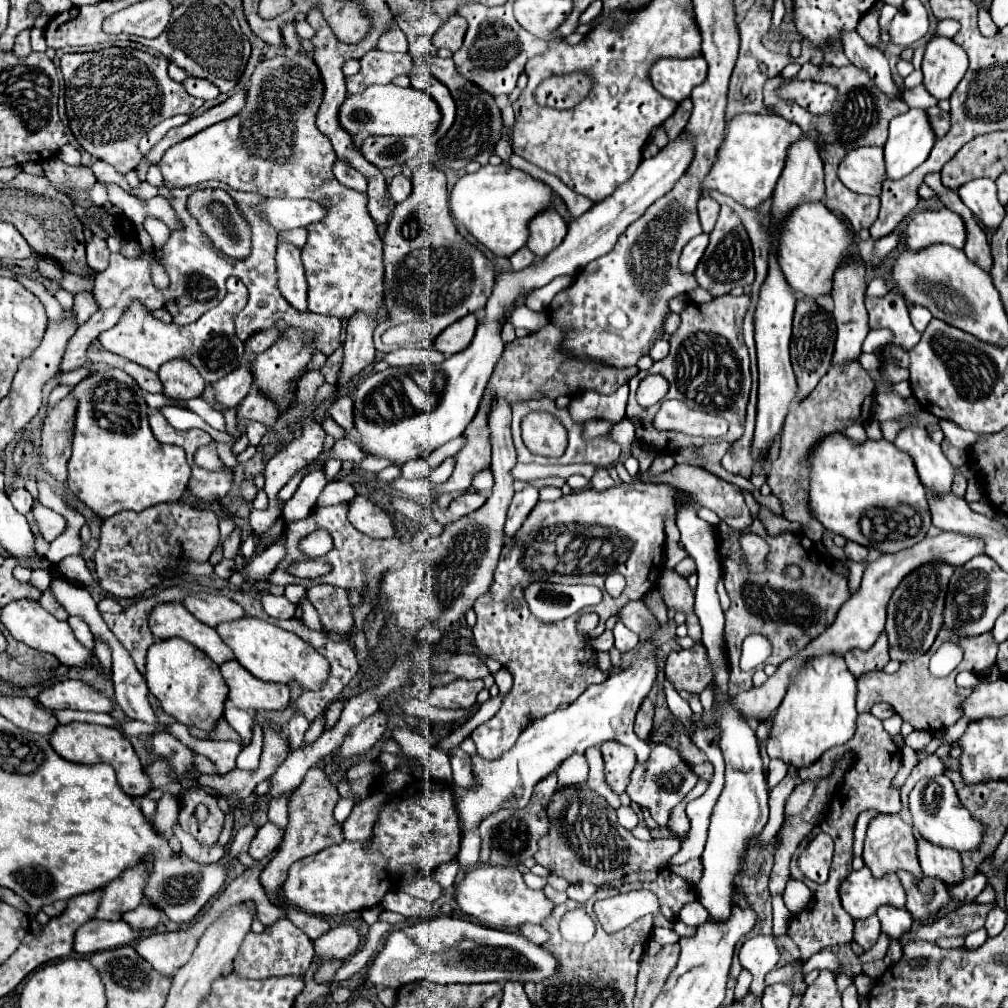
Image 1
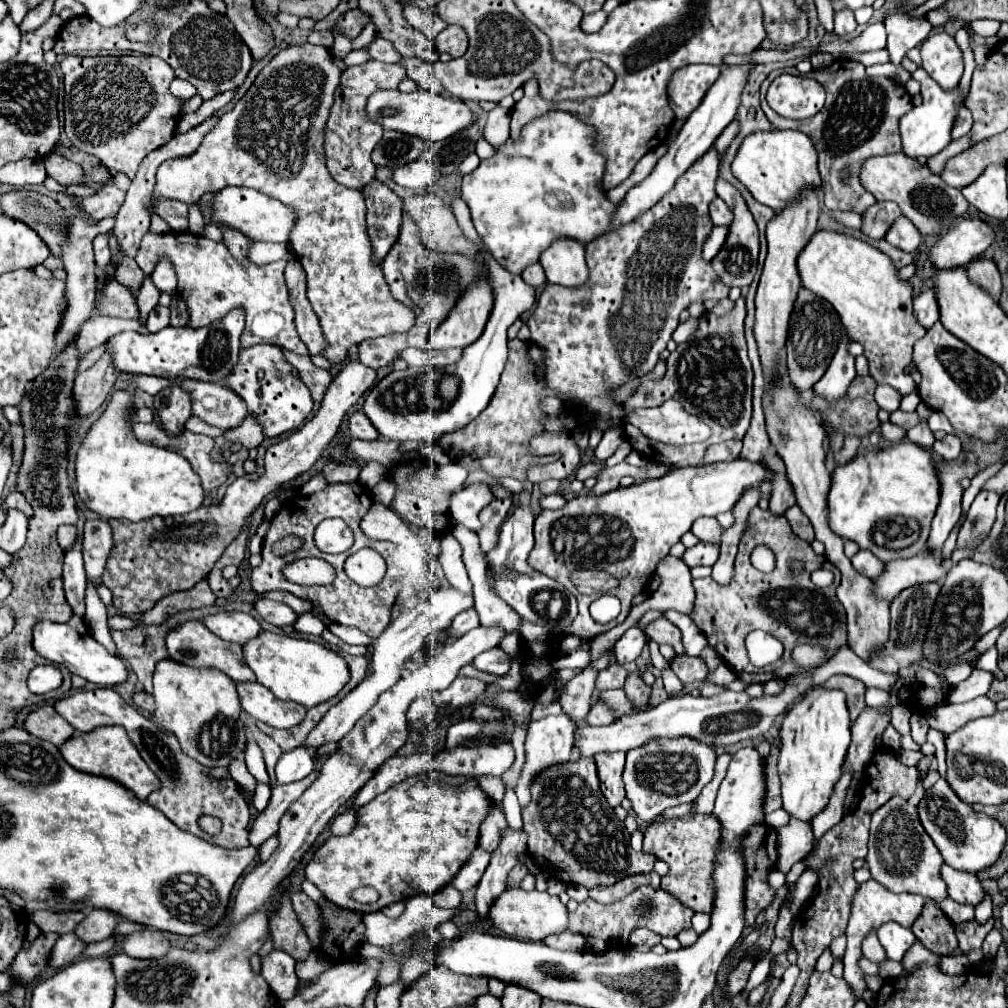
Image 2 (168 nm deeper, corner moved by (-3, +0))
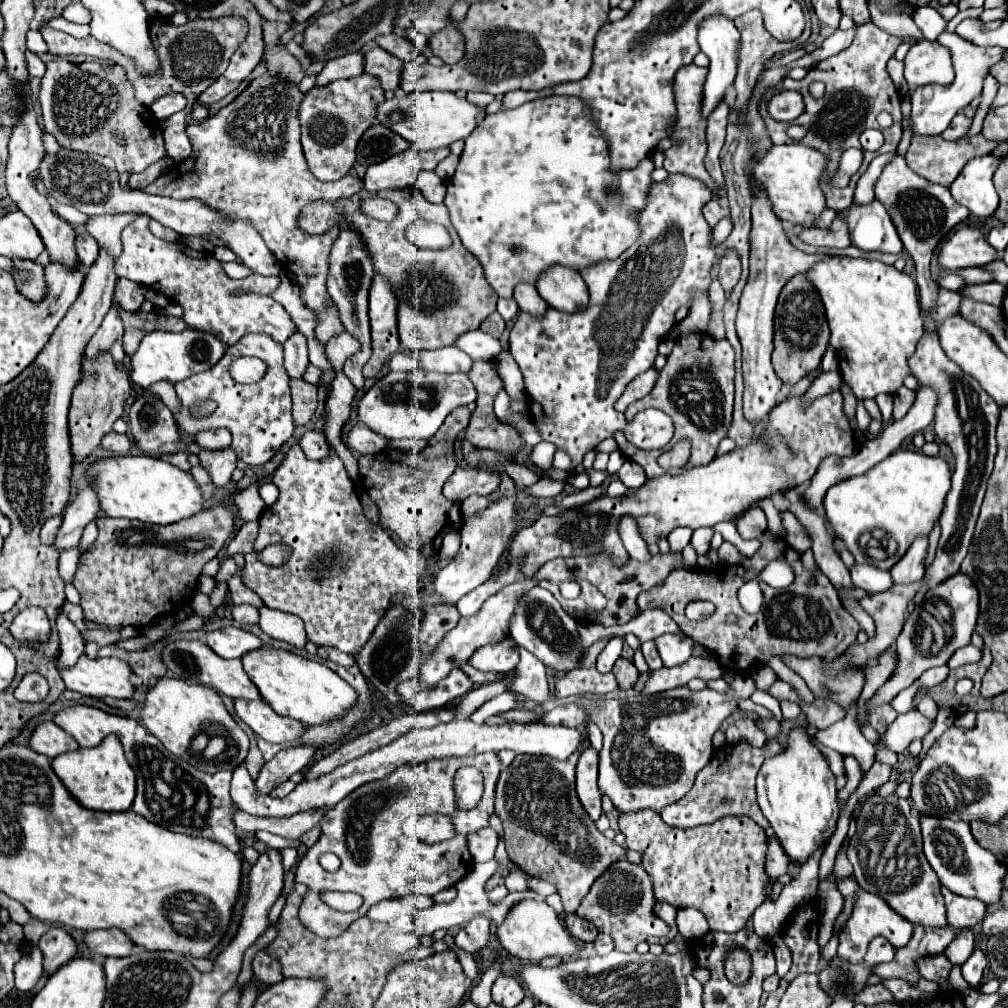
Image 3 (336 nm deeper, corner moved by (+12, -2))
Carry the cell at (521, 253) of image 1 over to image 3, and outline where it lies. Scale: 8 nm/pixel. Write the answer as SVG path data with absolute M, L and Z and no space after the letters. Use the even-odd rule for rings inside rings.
M518 283L514 287L514 299L516 299L520 311L532 313L532 315L544 315L546 307L548 307L532 283Z

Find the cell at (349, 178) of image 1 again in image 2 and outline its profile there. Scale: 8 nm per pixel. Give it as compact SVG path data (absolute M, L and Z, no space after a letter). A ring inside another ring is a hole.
M367 61L357 67L347 67L341 73L341 83L339 83L339 93L341 99L335 99L330 110L325 125L325 163L331 173L331 177L345 185L345 187L361 187L373 181L375 177L375 165L371 161L371 151L377 145L377 141L383 135L383 127L379 123L373 123L367 113L365 113L365 103L371 93L379 89L397 89L397 85L405 79L405 69L403 65L395 63L381 63L381 61ZM342 105L345 115L341 115ZM338 111L338 112L337 112Z

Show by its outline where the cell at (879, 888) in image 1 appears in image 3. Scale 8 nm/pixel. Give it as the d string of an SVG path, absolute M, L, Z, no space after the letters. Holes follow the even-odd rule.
M860 891L856 897L856 903L854 903L854 911L840 933L838 957L846 959L848 963L862 963L866 949L868 949L868 943L878 935L888 939L896 949L904 947L912 937L912 923L908 919L904 919L902 915L898 915L896 911L892 911L892 907L888 907L888 903L884 903L884 899L880 899L872 893Z

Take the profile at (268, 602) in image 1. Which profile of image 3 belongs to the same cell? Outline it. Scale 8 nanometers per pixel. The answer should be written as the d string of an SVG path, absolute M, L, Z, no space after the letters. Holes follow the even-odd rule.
M234 605L230 609L230 615L232 615L234 621L238 621L238 623L250 623L250 625L258 623L258 619L260 619L258 609L252 607L252 605Z

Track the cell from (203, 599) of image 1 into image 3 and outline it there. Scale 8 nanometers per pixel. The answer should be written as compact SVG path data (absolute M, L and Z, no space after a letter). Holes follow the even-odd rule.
M222 627L216 631L206 631L208 647L224 659L240 659L244 653L258 649L262 641L238 627Z

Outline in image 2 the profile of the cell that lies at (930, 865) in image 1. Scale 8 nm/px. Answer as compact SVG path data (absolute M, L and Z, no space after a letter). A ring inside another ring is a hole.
M943 865L943 881L949 887L949 897L957 903L977 907L985 897L985 891L979 879L971 873L957 871L957 869L951 869L949 865Z

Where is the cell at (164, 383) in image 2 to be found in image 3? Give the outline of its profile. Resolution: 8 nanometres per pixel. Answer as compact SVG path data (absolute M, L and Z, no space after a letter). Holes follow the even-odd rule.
M210 429L210 431L198 431L196 441L202 449L224 449L230 445L232 435L228 429Z

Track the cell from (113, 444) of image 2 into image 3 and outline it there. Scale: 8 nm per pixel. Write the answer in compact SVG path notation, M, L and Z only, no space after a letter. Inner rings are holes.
M106 457L86 469L90 487L96 491L100 511L106 517L140 519L144 523L168 525L202 511L202 493L192 475L152 457Z

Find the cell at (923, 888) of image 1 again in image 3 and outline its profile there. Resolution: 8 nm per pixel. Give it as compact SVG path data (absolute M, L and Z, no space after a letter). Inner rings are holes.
M940 953L940 955L924 955L924 957L920 957L916 961L916 967L918 967L918 971L920 971L920 975L924 979L938 981L942 989L948 987L946 979L948 979L952 963L950 963L950 959L944 953Z

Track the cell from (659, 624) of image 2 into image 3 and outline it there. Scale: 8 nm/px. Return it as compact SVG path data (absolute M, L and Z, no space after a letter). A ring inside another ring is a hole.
M664 633L654 639L656 649L664 661L666 667L674 667L684 663L692 653L692 639L686 635L672 635Z

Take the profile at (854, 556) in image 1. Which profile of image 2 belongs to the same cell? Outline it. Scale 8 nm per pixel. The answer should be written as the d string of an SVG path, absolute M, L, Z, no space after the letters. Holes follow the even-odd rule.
M859 551L853 559L851 559L853 567L863 573L869 579L879 577L879 573L883 573L883 561L879 561L871 551Z

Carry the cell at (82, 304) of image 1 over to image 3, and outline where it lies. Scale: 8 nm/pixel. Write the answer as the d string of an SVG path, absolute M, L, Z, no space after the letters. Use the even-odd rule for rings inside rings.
M118 309L118 315L124 323L124 351L126 353L132 353L136 351L140 339L146 335L146 333L152 333L152 331L158 331L158 329L164 329L164 331L184 331L188 329L188 325L184 323L182 317L168 317L168 315L158 315L158 313L142 313L142 311L120 311Z

